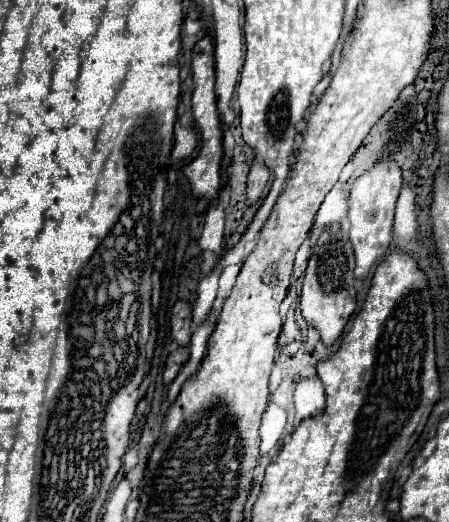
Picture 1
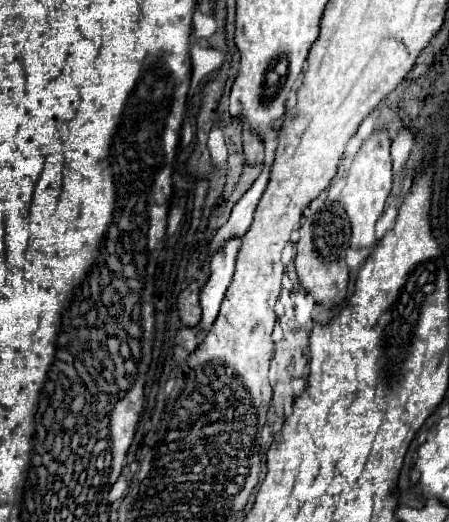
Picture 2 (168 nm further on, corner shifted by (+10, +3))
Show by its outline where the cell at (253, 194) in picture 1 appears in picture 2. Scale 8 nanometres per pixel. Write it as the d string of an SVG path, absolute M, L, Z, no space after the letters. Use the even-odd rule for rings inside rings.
M244 129L242 141L244 141L246 165L262 165L264 163L264 143L262 143L262 139L256 133L252 133L250 129Z

